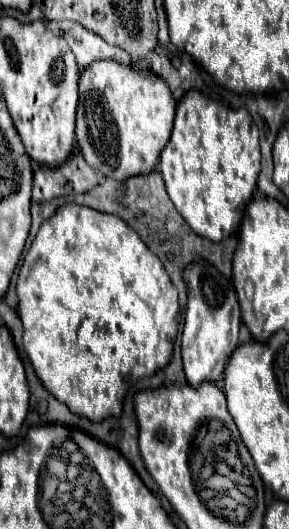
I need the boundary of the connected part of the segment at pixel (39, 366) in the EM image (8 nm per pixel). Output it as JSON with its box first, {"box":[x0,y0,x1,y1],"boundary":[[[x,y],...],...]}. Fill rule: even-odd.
{"box":[18,204,178,422],"boundary":[[[64,204],[56,210],[56,214],[42,222],[36,238],[32,240],[20,274],[18,274],[18,316],[24,324],[24,350],[38,374],[38,378],[42,380],[42,384],[60,400],[64,402],[74,414],[84,416],[92,422],[102,422],[110,416],[120,416],[122,414],[122,402],[126,396],[126,390],[140,378],[152,376],[154,372],[162,370],[170,360],[172,360],[172,352],[174,352],[174,340],[178,334],[178,292],[172,286],[160,258],[156,254],[152,254],[152,250],[142,242],[142,238],[138,236],[136,230],[132,230],[122,218],[112,216],[112,214],[104,214],[104,212],[96,212],[88,206],[78,206],[78,204]]]}

